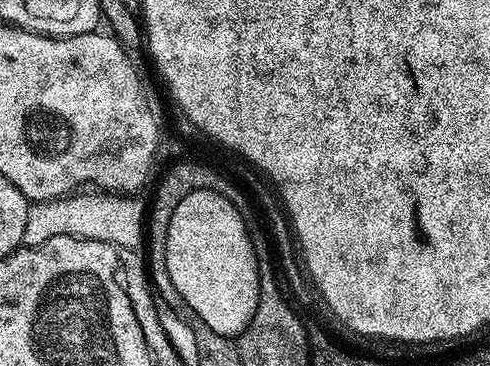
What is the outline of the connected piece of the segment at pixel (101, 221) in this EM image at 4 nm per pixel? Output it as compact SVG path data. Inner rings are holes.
M69 194L59 200L41 200L33 203L28 210L28 217L26 218L26 234L24 235L24 244L27 246L38 246L42 242L46 242L46 238L58 238L59 236L77 236L83 240L97 240L98 242L110 242L116 245L117 248L130 248L133 250L139 249L146 240L146 208L136 201L136 198L121 198L116 194L96 194L100 196L76 196L80 194Z

